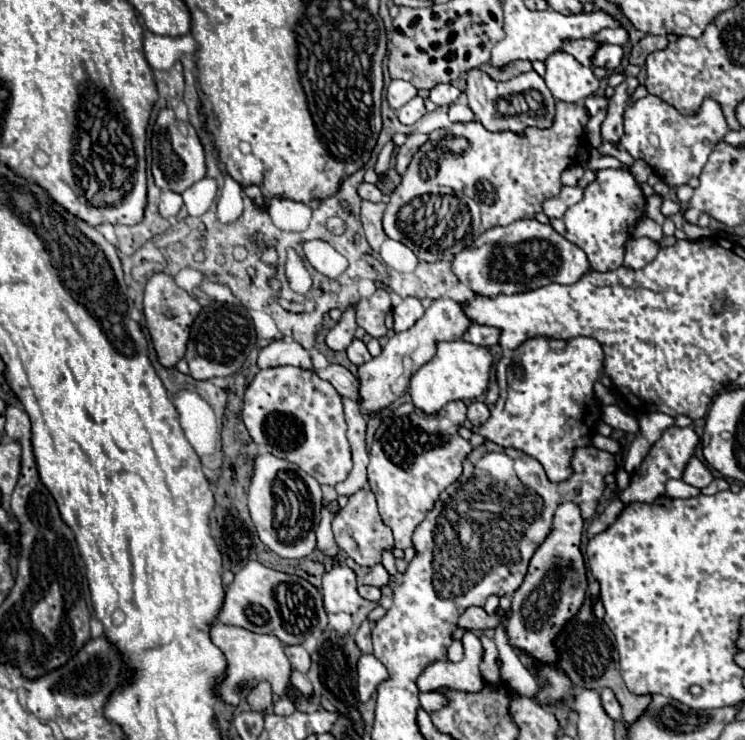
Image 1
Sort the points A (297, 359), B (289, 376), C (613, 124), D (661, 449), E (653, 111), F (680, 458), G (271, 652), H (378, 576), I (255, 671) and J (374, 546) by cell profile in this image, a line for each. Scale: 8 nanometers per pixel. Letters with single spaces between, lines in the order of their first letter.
A
B
C
D F
E
G I
H
J

